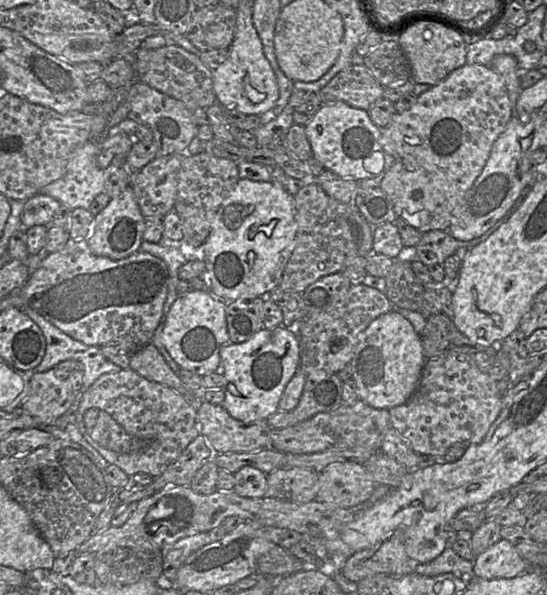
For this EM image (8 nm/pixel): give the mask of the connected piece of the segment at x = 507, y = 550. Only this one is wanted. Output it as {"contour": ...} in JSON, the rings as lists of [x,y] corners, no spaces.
{"contour":[[[501,538],[475,556],[473,573],[481,579],[508,579],[525,573],[530,566],[508,540]]]}

